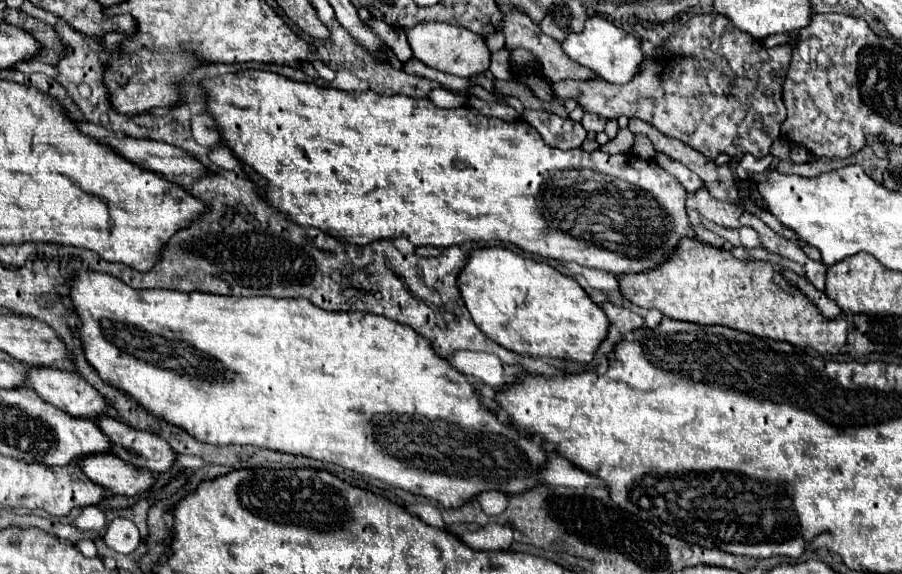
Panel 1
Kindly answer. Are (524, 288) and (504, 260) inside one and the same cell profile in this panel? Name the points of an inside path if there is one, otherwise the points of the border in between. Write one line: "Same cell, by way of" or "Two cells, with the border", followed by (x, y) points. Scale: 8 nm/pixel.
Same cell, by way of (519, 273)

